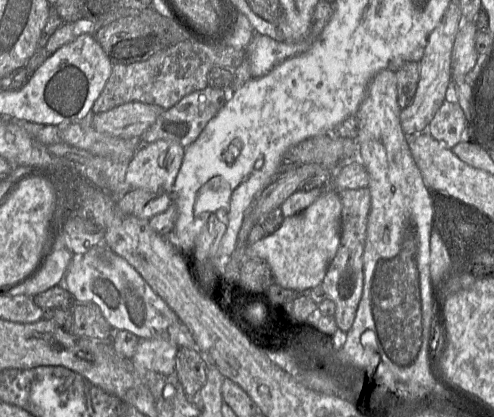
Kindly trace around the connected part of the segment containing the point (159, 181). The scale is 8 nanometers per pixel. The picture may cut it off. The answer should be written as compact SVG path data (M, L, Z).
M168 140L143 144L127 167L127 184L131 189L172 189L185 149Z

